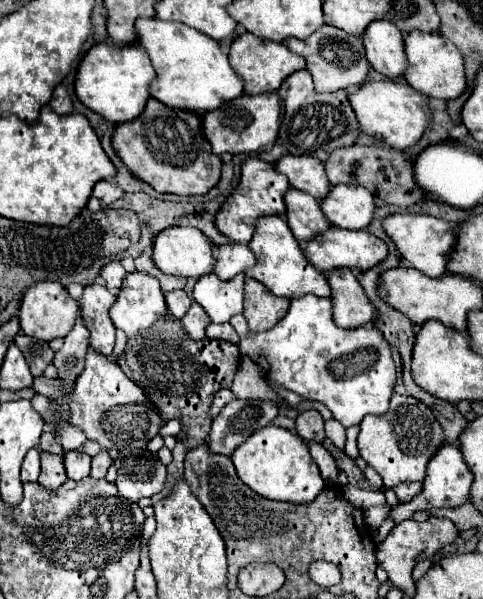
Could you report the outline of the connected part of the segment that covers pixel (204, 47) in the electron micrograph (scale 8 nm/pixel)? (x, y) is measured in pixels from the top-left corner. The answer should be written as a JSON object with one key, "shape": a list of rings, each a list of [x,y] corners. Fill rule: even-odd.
{"shape":[[[140,18],[136,20],[136,30],[138,42],[150,54],[156,70],[156,80],[152,82],[150,92],[162,104],[204,114],[216,110],[222,102],[244,94],[240,76],[234,72],[228,56],[220,50],[216,40],[192,30],[182,22],[162,22],[160,18]]]}

